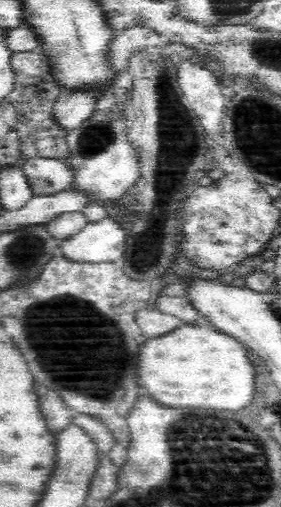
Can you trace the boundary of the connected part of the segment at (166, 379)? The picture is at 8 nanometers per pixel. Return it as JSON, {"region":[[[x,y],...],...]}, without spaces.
{"region":[[[184,324],[168,334],[156,338],[148,338],[138,348],[139,362],[136,364],[134,376],[144,394],[152,397],[158,405],[175,409],[242,410],[248,406],[256,395],[256,368],[248,358],[246,346],[237,338],[208,326],[190,326]]]}

